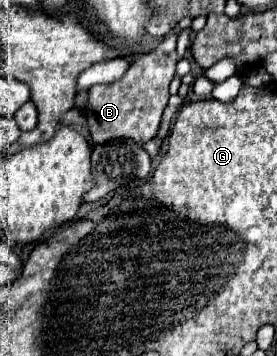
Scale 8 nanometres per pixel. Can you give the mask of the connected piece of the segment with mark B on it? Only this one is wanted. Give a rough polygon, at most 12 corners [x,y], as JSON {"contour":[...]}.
{"contour":[[171,34],[123,78],[89,88],[93,144],[157,134],[175,76]]}

